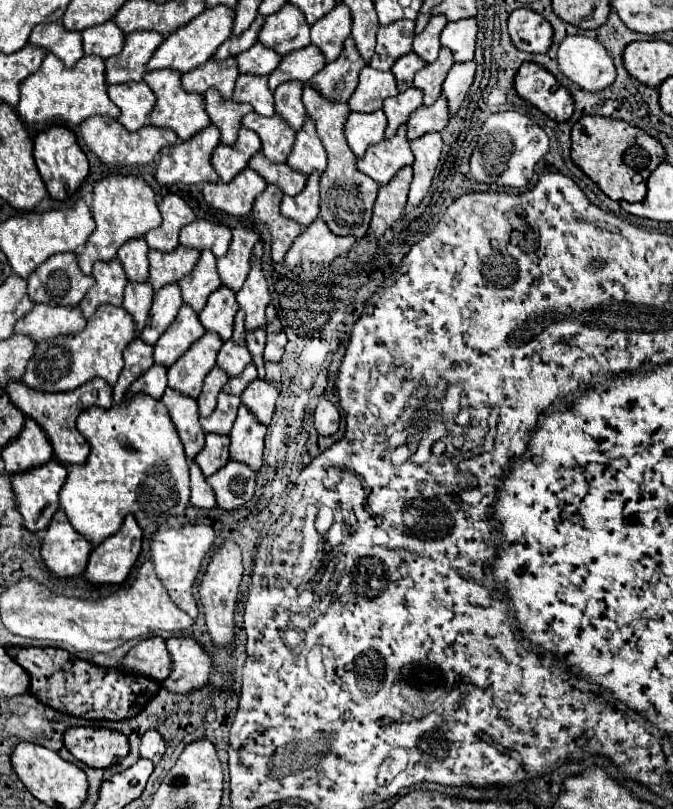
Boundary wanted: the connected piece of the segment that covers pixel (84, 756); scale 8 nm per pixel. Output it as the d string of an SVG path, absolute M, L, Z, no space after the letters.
M70 728L64 734L66 748L86 766L108 768L128 756L128 738L108 728Z

